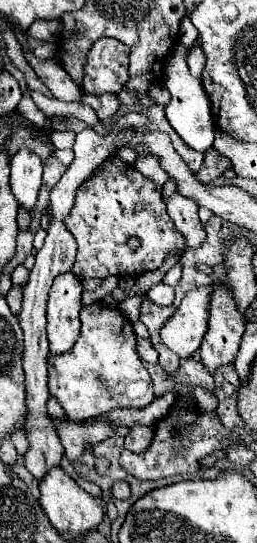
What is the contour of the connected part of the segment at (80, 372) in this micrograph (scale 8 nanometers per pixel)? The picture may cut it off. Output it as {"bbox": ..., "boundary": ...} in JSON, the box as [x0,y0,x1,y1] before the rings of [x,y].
{"bbox":[49,302,155,420],"boundary":[[[93,302],[81,312],[81,334],[71,352],[49,356],[49,390],[71,420],[87,420],[115,408],[143,408],[155,400],[151,376],[139,360],[132,323],[119,310]]]}

